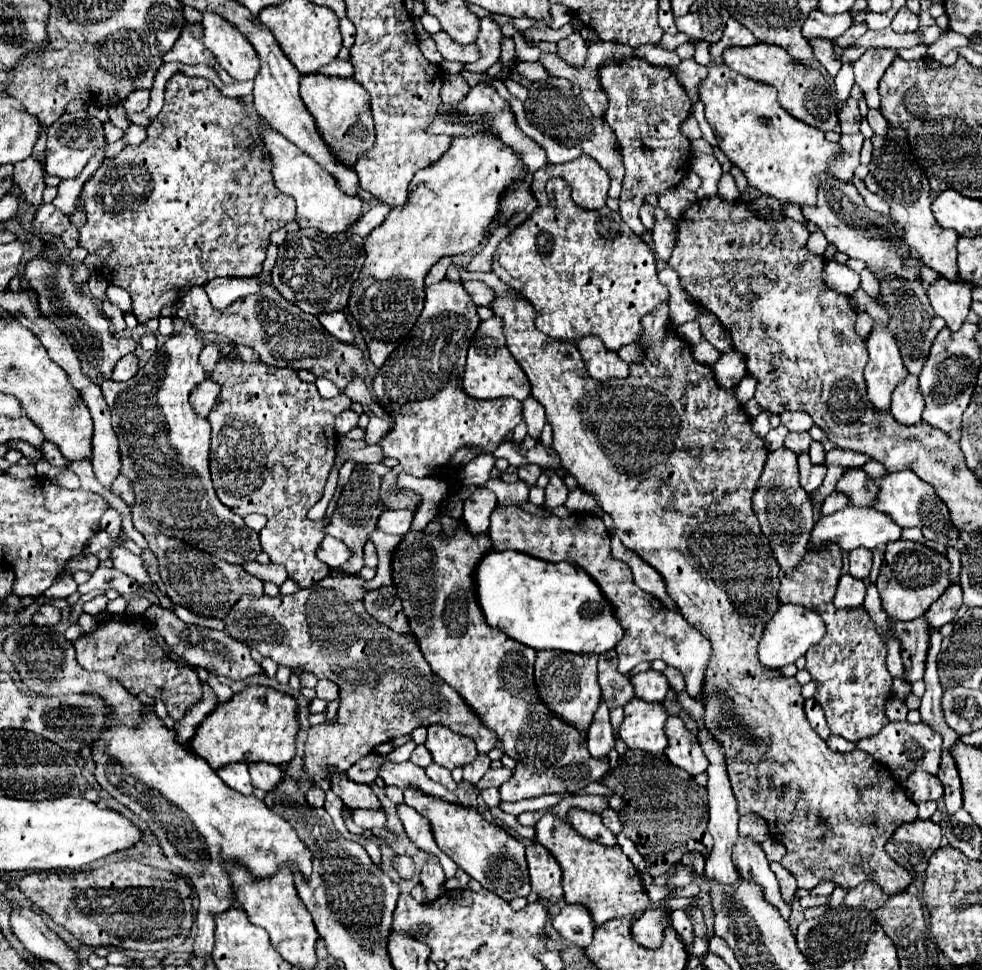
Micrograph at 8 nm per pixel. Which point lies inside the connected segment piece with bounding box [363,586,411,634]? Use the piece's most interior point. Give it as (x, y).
(384, 604)

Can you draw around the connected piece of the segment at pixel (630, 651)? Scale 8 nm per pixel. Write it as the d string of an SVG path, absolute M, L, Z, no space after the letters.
M495 508L495 512L491 514L489 536L495 550L515 550L533 558L541 558L545 562L569 560L573 564L579 564L615 606L615 612L625 628L623 640L615 646L619 656L619 672L629 674L629 670L639 662L651 662L659 658L667 662L667 666L681 670L689 696L701 698L703 676L707 672L707 660L711 658L709 640L701 636L687 620L683 620L683 616L679 616L677 612L669 612L655 596L635 586L631 568L611 556L611 536L603 520L597 520L597 516L593 514L589 514L589 520L577 520L577 516L573 518L577 526L569 528L569 518L541 518L523 512L521 508Z

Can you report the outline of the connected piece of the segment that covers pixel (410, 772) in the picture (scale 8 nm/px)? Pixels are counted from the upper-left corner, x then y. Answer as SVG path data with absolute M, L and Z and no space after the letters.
M387 762L379 770L379 778L383 778L383 782L387 786L397 786L399 790L419 788L419 792L427 792L429 796L435 796L439 800L457 802L457 798L455 798L453 792L449 792L443 784L433 782L431 778L427 778L425 770L419 768L419 766L415 766L413 762L401 762L401 764Z

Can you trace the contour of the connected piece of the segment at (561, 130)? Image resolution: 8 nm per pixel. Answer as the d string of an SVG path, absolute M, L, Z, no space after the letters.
M547 78L533 82L529 86L529 98L523 102L527 120L543 134L553 138L563 146L579 146L585 154L593 156L601 168L607 170L610 178L609 197L619 198L623 182L623 162L619 152L619 140L615 140L615 132L603 118L595 118L591 110L585 106L581 96L571 92L571 82L565 78Z

